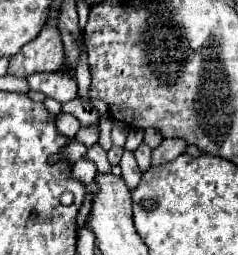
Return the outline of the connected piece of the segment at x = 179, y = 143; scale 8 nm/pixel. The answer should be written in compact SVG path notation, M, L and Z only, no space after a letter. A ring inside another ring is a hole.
M170 138L164 140L158 148L152 150L152 166L160 166L164 162L172 162L180 154L186 152L186 142L182 138Z

